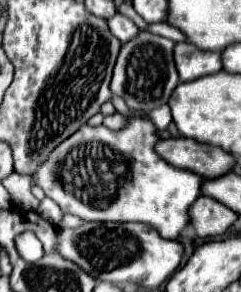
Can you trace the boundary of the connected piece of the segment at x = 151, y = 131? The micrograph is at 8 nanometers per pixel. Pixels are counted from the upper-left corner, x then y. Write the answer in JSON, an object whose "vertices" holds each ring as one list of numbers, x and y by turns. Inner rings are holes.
{"vertices":[[113,97,111,101,121,115,127,115,129,123,119,131,109,131,105,125,83,125,49,155,49,159,35,173,35,181,45,195,61,207,63,213,77,215,83,221,137,221,151,225,165,239,179,239,181,231,189,225,189,207,201,195,203,177,193,171,177,169,161,159,155,151,159,141,157,127,141,111,129,109,121,97]]}

